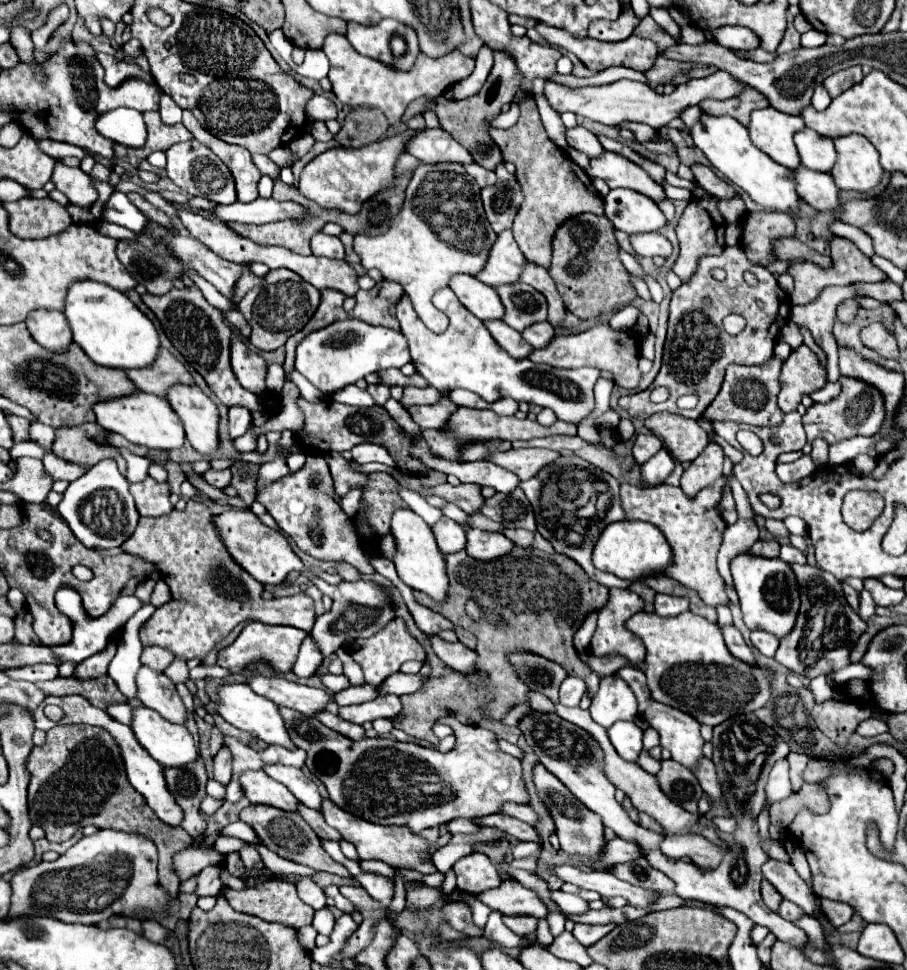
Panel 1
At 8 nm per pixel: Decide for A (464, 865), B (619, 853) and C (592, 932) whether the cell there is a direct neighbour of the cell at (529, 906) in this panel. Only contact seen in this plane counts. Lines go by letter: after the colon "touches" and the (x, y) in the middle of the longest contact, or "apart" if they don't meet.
A: touches (490, 889)
B: apart
C: apart

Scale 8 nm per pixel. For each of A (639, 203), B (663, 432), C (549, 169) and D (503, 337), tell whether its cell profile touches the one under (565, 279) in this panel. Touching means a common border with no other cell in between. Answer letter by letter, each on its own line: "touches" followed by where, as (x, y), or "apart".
A: touches (610, 221)
B: apart
C: touches (561, 223)
D: apart

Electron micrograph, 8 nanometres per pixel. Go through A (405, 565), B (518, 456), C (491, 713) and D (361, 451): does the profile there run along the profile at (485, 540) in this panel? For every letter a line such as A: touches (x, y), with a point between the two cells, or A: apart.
A: apart
B: apart
C: touches (487, 560)
D: apart

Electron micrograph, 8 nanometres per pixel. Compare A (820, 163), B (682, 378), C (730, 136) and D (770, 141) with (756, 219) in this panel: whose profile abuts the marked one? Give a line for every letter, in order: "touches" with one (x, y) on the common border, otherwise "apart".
A: apart
B: touches (749, 258)
C: touches (783, 211)
D: apart

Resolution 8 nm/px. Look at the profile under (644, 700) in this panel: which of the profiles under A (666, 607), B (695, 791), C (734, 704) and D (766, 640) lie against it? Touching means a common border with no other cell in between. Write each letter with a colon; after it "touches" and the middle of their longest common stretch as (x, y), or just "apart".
A: apart
B: touches (681, 763)
C: touches (664, 703)
D: apart

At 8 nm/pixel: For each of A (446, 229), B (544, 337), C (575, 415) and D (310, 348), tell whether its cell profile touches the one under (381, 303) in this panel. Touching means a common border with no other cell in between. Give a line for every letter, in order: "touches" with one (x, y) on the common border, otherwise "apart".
A: touches (398, 282)
B: apart
C: touches (398, 321)
D: touches (374, 324)

